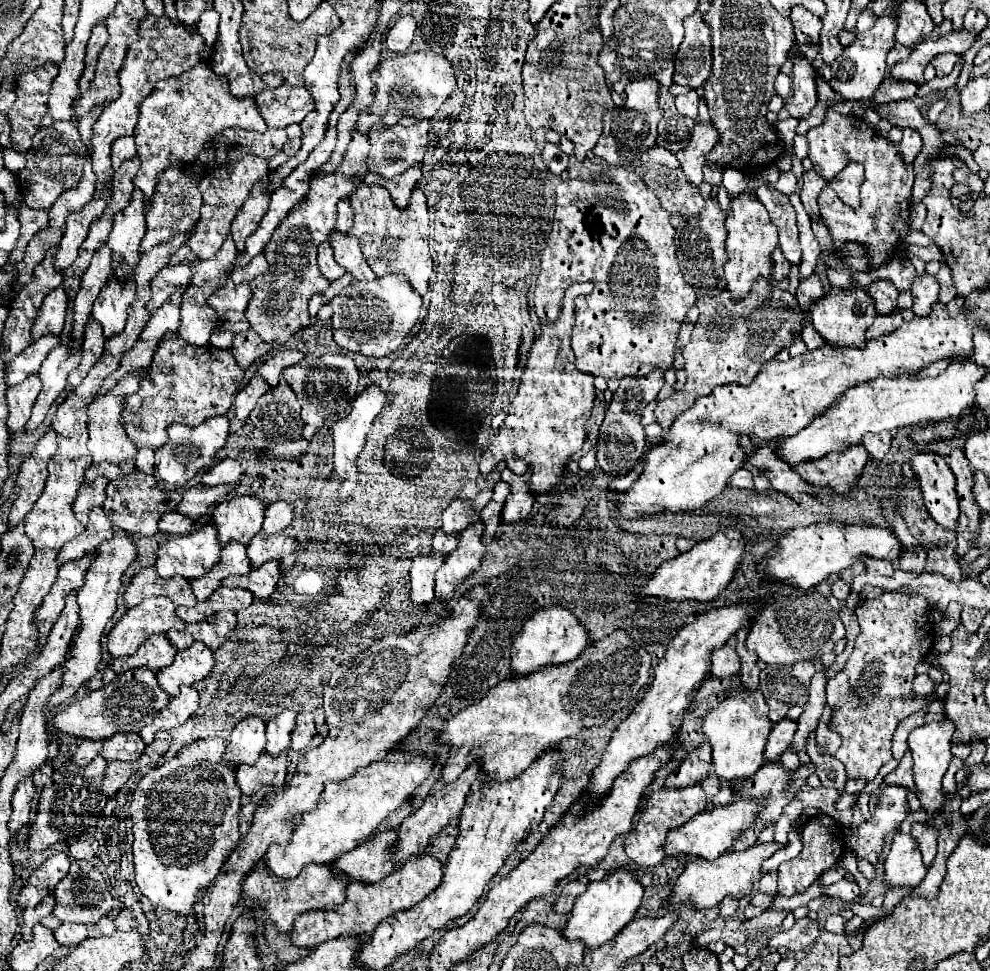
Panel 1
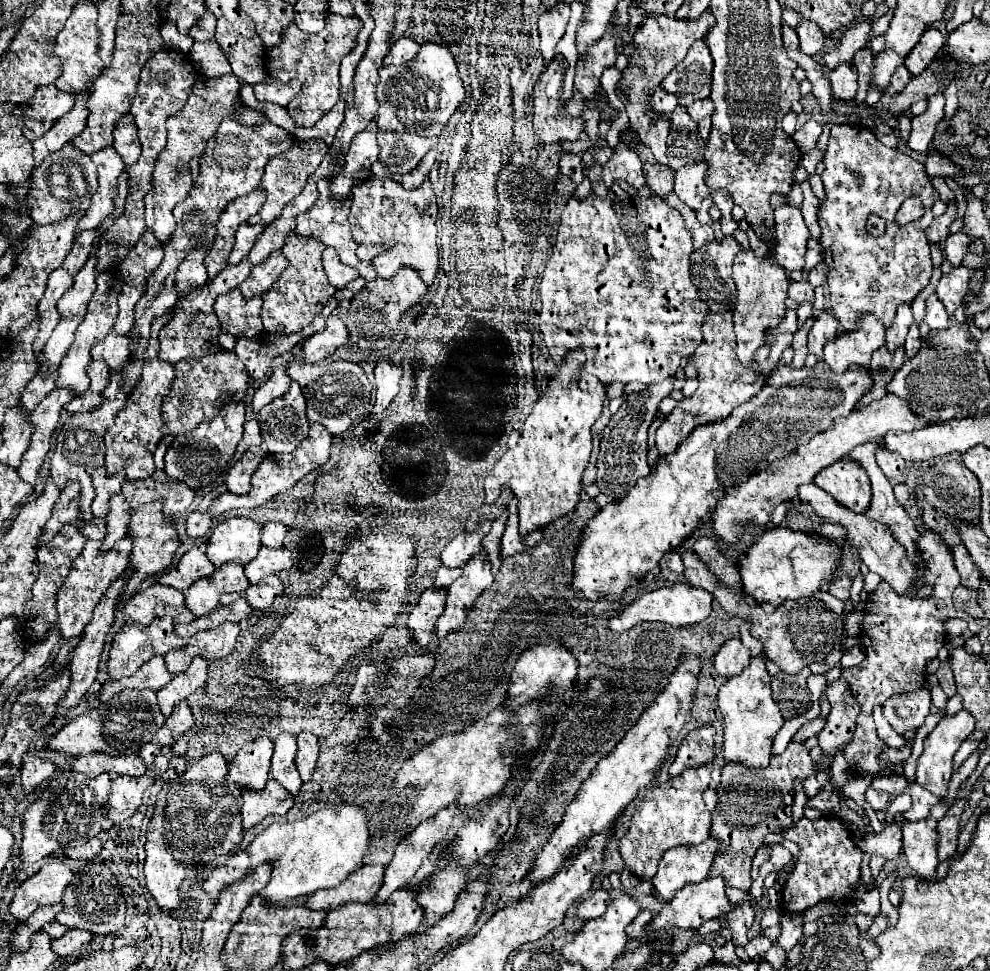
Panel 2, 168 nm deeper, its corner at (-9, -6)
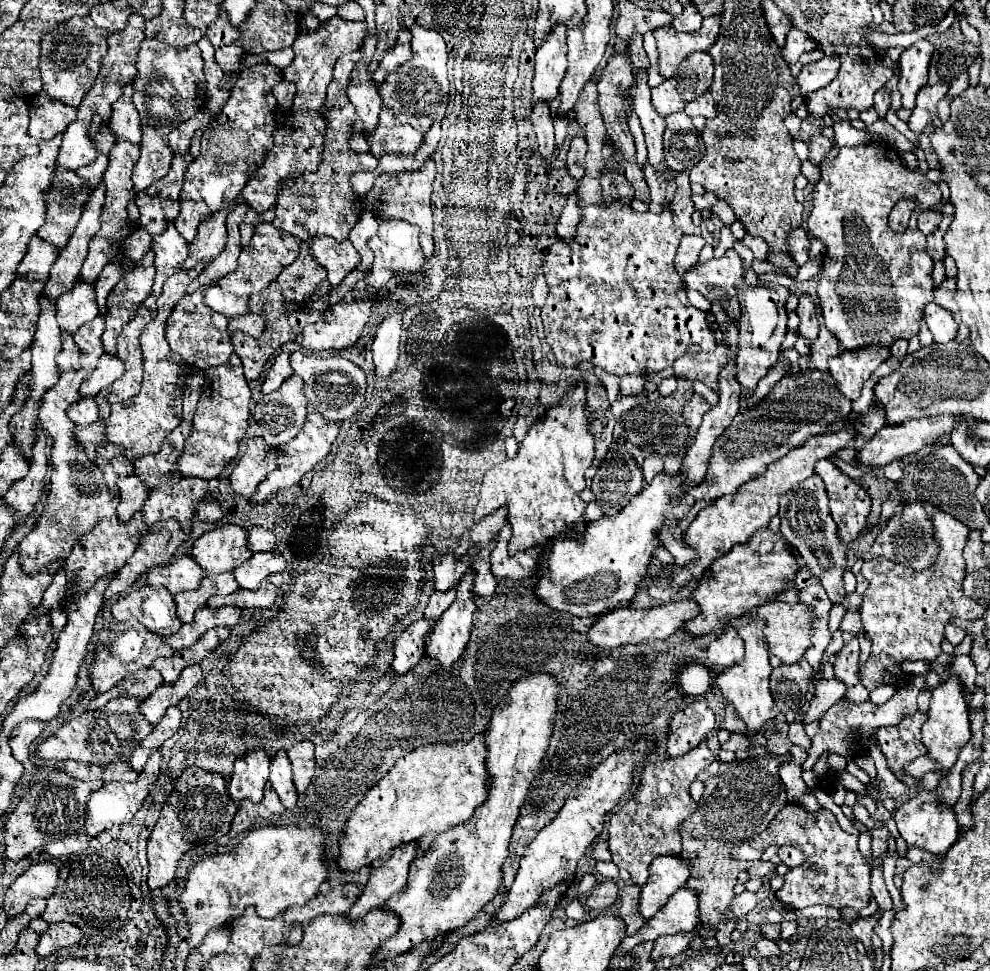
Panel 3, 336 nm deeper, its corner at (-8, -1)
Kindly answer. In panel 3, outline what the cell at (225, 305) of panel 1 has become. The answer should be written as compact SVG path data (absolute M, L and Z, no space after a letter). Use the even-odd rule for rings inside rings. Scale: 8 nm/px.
M212 285L204 291L204 303L216 311L216 313L222 313L226 315L228 319L234 319L236 315L244 315L244 313L250 313L250 307L248 307L248 297L238 297L238 295L232 295L232 293L226 293L222 291L218 285Z

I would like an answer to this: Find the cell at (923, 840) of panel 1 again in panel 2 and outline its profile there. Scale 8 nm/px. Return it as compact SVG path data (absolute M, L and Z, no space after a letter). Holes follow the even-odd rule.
M957 800L947 814L939 820L939 860L949 860L957 852L957 838L959 838L959 820L967 800Z

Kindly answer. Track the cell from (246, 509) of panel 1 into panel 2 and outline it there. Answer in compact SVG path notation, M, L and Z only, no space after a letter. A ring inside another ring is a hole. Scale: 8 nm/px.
M229 518L229 520L223 520L211 532L211 536L207 540L207 558L217 568L227 562L237 562L237 564L245 566L257 556L259 548L261 548L261 526L255 524L253 520L247 520L247 518Z

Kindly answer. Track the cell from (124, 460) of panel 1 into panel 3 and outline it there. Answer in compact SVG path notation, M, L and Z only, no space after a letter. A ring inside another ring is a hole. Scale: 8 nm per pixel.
M196 265L194 269L178 271L176 275L172 275L168 279L168 283L164 283L162 293L158 297L158 315L154 321L148 323L148 327L144 327L144 331L140 335L140 347L142 347L142 355L144 355L142 389L136 397L112 407L110 423L106 427L106 437L110 443L124 447L124 455L132 463L136 463L136 459L140 459L144 455L158 453L166 435L174 427L180 425L182 397L184 397L184 385L186 385L184 381L186 381L188 365L176 353L170 351L168 341L164 339L164 323L166 323L168 315L172 313L172 307L186 295L186 287L190 285L190 281L196 275L200 275L202 269L204 269L204 265Z

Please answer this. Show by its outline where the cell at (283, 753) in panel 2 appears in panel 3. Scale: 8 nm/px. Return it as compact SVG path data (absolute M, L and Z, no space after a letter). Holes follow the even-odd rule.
M284 749L276 751L276 755L270 759L270 783L272 789L278 793L280 801L284 803L284 807L292 809L296 805L298 793L292 781L292 765Z

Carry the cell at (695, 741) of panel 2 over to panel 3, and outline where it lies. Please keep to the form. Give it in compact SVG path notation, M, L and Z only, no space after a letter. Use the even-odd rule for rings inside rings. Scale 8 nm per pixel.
M698 701L684 707L670 721L668 755L680 757L696 749L712 729L714 729L714 713L706 701Z

